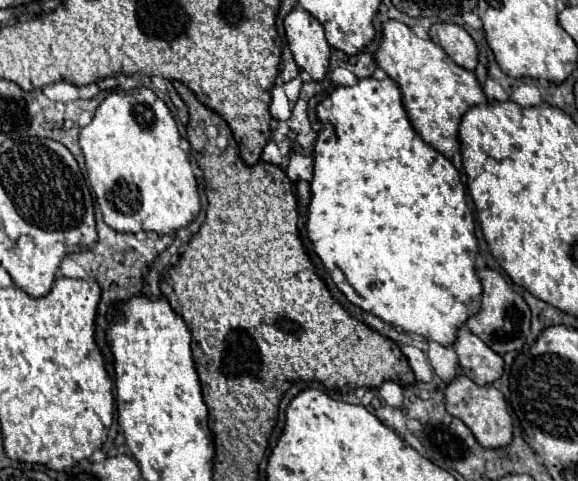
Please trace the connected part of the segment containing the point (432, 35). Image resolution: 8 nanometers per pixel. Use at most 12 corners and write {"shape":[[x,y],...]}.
{"shape":[[433,23],[429,39],[463,69],[477,65],[471,35],[455,23]]}

